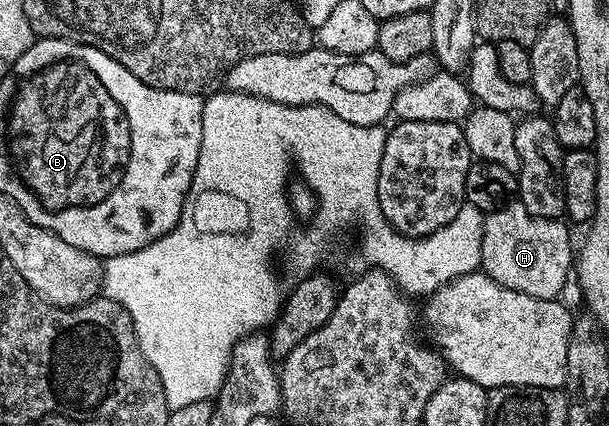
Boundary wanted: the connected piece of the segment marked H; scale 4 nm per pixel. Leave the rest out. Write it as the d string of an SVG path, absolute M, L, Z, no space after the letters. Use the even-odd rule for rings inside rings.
M520 203L497 209L484 220L481 268L486 276L512 291L545 301L561 298L576 261L575 250L570 250L569 227L562 219L533 217Z

